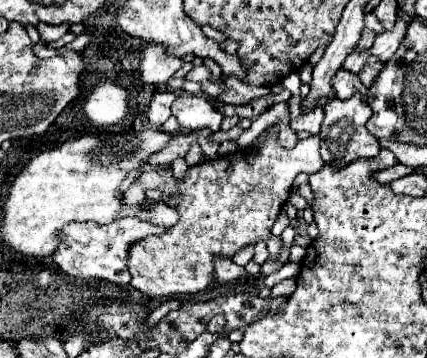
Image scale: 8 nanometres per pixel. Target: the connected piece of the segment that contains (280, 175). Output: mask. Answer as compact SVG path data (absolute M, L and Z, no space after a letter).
M315 108L313 112L293 118L291 128L295 132L311 132L309 138L303 138L297 142L295 148L285 150L279 142L277 136L273 134L267 144L261 150L239 150L235 154L215 158L215 160L205 160L189 168L187 176L177 182L171 174L171 170L159 172L159 170L145 170L141 174L143 188L163 188L165 198L163 202L169 200L173 192L181 192L183 200L177 204L179 210L179 222L167 230L163 236L147 236L139 242L135 242L129 250L129 272L131 272L131 286L141 290L143 294L151 298L161 298L169 294L195 294L205 288L209 288L215 282L213 276L213 260L215 256L233 256L245 246L255 246L257 242L265 242L269 250L269 258L275 260L279 252L283 250L283 240L271 234L271 226L283 208L283 204L289 198L291 184L299 172L319 172L319 168L325 166L323 158L319 156L319 128L323 122L323 108Z

